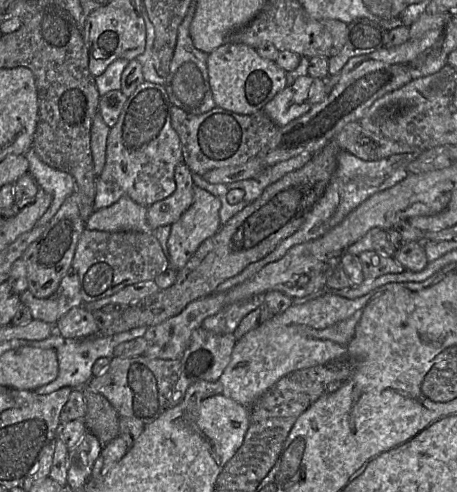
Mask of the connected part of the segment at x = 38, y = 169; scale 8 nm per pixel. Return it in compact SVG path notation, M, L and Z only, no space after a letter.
M31 147L25 154L29 162L29 173L39 185L40 190L52 195L52 203L39 218L35 226L46 226L57 213L63 202L75 190L75 179L67 173L45 164Z

